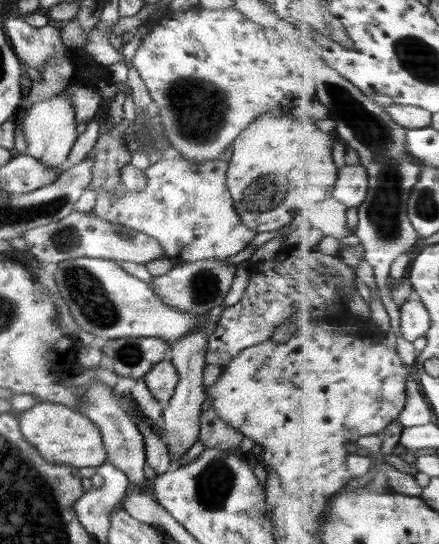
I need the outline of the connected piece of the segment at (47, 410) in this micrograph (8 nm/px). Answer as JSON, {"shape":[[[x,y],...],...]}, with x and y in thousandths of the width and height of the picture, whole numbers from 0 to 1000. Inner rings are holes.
{"shape":[[[116,739],[87,741],[50,756],[41,776],[57,809],[112,851],[146,851],[187,860],[226,858],[241,849],[244,835],[228,789],[171,752]]]}

